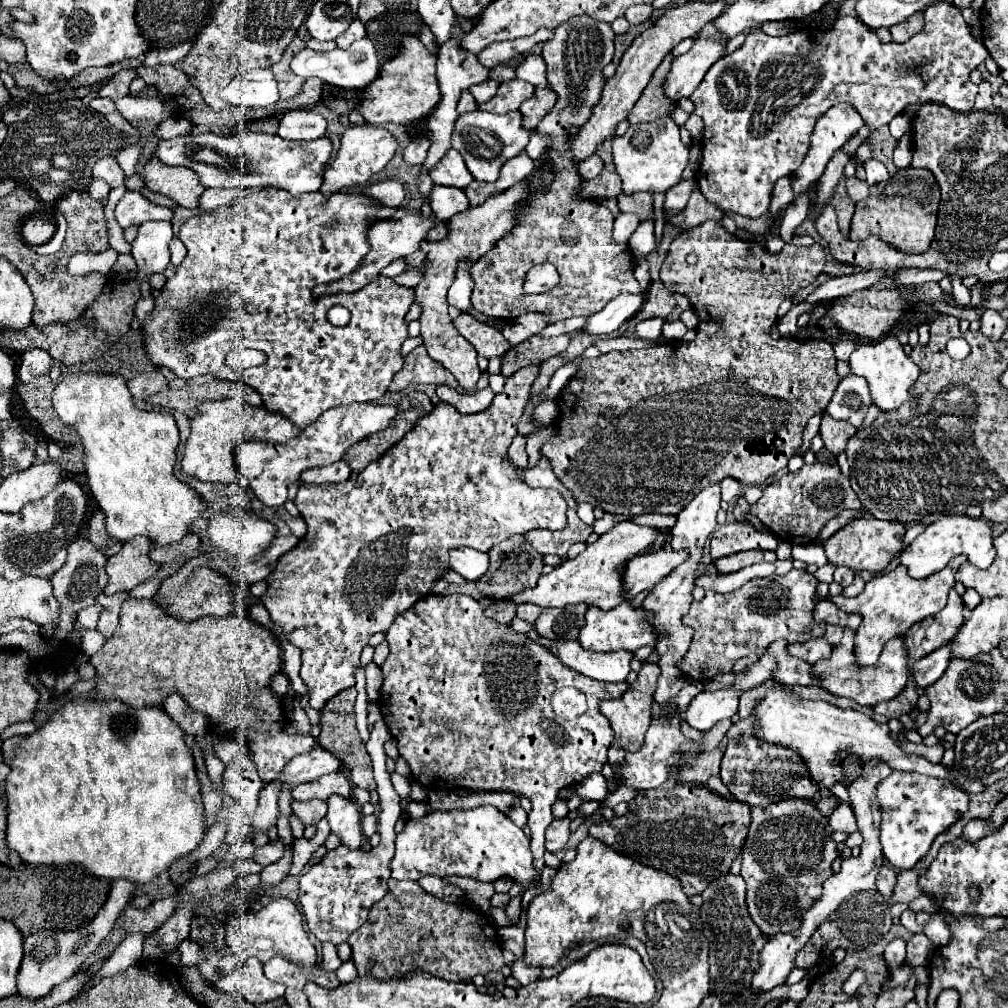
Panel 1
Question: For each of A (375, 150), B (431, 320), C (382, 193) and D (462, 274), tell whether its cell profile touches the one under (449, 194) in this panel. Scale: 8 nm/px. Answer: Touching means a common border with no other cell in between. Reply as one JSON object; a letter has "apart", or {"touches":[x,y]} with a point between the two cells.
{"A":"apart","B":{"touches":[457,213]},"C":"apart","D":"apart"}

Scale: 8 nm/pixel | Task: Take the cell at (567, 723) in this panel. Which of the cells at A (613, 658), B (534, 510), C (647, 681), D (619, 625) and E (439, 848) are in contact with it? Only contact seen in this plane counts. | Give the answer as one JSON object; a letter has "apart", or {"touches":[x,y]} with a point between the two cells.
{"A":{"touches":[568,665]},"B":{"touches":[406,609]},"C":{"touches":[608,721]},"D":"apart","E":{"touches":[532,857]}}

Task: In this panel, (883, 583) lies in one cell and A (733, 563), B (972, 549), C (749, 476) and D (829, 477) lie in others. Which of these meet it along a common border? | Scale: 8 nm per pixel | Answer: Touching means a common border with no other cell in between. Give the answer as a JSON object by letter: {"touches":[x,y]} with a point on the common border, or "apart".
{"A":"apart","B":{"touches":[936,571]},"C":"apart","D":"apart"}

